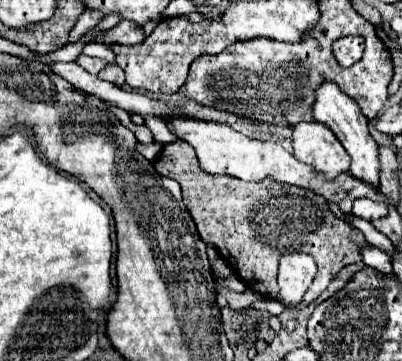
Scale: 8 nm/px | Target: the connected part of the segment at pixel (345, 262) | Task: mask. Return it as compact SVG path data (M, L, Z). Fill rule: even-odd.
M177 140L173 144L165 144L159 158L153 164L155 164L157 174L169 176L181 184L183 202L185 202L189 214L193 216L193 222L199 230L199 236L203 238L203 242L213 244L217 248L221 258L231 266L231 270L245 282L245 286L249 290L253 290L265 298L277 300L277 260L279 260L279 256L295 250L295 252L307 252L309 256L313 256L317 260L319 272L317 272L311 288L305 292L303 300L297 306L291 306L295 310L301 310L301 308L309 306L313 300L317 300L321 296L321 292L329 286L329 282L339 274L339 270L349 266L349 264L361 262L361 248L371 246L357 228L339 220L327 208L327 200L323 200L321 196L311 194L309 190L303 190L299 186L289 186L289 184L281 184L275 180L245 182L239 178L205 174L199 168L195 150L183 140Z

